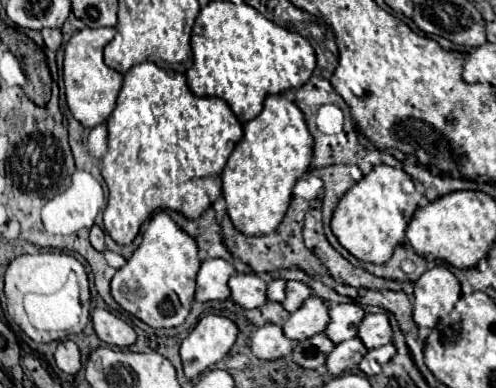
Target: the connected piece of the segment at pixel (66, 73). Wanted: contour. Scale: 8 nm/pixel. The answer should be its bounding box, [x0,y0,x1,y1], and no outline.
[63,27,123,127]

